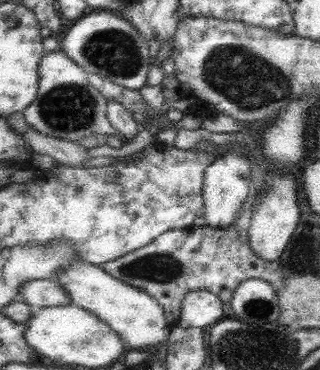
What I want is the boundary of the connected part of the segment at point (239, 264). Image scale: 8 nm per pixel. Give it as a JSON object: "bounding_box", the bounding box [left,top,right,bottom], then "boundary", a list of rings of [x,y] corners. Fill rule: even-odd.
{"bounding_box":[101,214,283,330],"boundary":[[[243,214],[237,224],[223,230],[215,230],[211,226],[169,230],[157,236],[157,240],[151,240],[147,246],[137,248],[117,260],[111,260],[101,268],[109,276],[153,296],[153,300],[161,304],[165,320],[173,330],[179,322],[181,302],[189,292],[213,292],[225,304],[231,300],[235,288],[243,280],[265,280],[275,290],[283,286],[281,272],[275,270],[275,262],[261,260],[251,252],[251,246],[247,242],[247,222],[249,214]]]}

